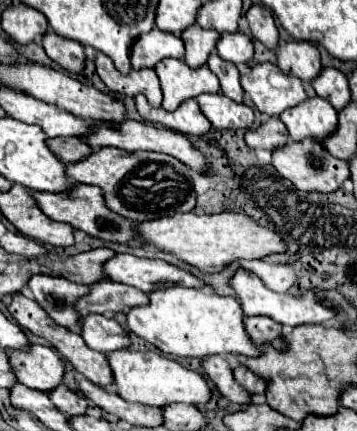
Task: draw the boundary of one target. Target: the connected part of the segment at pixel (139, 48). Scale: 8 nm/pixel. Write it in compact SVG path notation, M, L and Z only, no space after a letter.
M153 29L151 33L141 35L131 49L131 65L133 69L143 69L143 67L155 67L161 59L173 57L173 59L183 59L185 45L179 35L165 33L161 29Z

